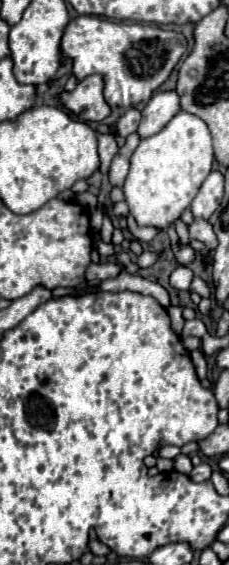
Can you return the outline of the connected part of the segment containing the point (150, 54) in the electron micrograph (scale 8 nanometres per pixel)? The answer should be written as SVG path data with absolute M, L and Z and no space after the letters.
M77 16L71 20L65 28L61 50L65 56L73 58L73 74L77 80L83 80L89 74L101 74L105 80L105 100L109 106L123 106L131 108L139 102L149 102L153 92L159 90L163 82L169 80L173 68L181 60L181 56L187 50L187 42L183 34L173 30L163 30L155 24L127 24L127 22L115 22L99 16Z

